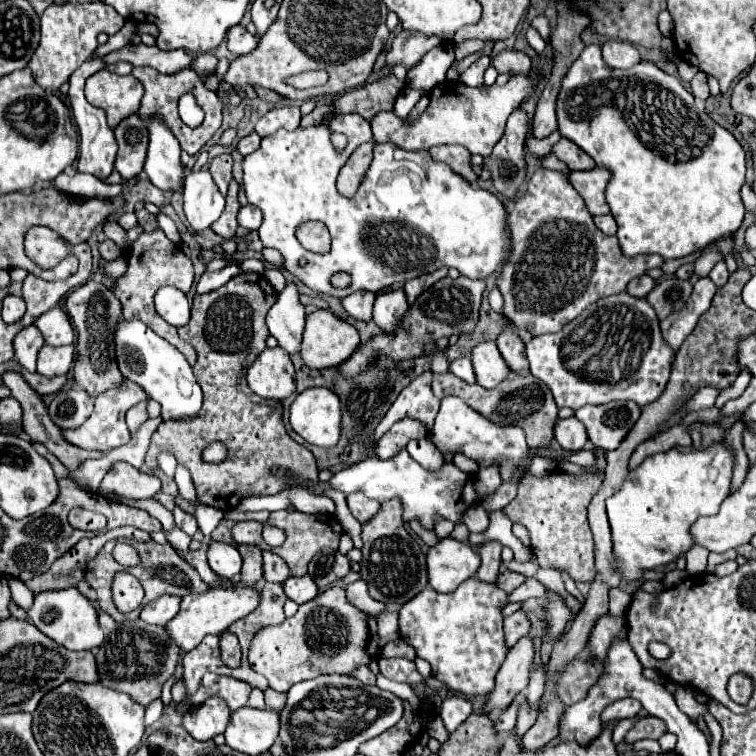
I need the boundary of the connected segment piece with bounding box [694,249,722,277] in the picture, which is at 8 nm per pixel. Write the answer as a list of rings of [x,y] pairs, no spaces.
[[[714,249],[706,251],[706,253],[694,263],[694,275],[698,275],[698,277],[706,277],[706,275],[710,273],[710,269],[714,267],[714,263],[720,261],[720,259],[722,259],[722,255],[720,255],[718,251],[714,251]]]

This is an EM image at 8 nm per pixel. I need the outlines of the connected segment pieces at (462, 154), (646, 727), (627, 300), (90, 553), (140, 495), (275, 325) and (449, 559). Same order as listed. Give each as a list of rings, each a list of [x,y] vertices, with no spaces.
[[[436,145],[430,149],[430,155],[434,161],[446,163],[454,173],[464,177],[466,181],[474,183],[476,173],[470,169],[470,153],[466,147],[460,145]]]
[[[644,717],[640,719],[628,733],[626,733],[626,741],[634,743],[638,739],[660,739],[666,733],[666,725],[662,725],[662,721],[658,721],[656,717]]]
[[[620,293],[592,303],[580,317],[566,323],[562,331],[534,337],[530,343],[526,343],[526,357],[530,361],[530,373],[550,387],[556,405],[576,411],[588,403],[602,405],[618,399],[630,399],[642,407],[656,401],[668,383],[674,353],[670,353],[670,347],[662,341],[656,313],[648,301]]]
[[[118,527],[112,531],[106,531],[102,535],[96,535],[92,539],[82,539],[70,553],[64,553],[58,561],[54,561],[52,569],[48,573],[42,573],[30,581],[26,581],[26,587],[32,593],[42,593],[42,591],[54,591],[54,589],[68,589],[76,587],[80,583],[80,573],[84,575],[86,563],[112,539],[116,537],[128,537],[134,541],[148,543],[152,537],[146,531],[140,531],[136,527]]]
[[[120,461],[114,463],[102,479],[102,495],[110,491],[130,499],[152,499],[160,491],[160,479]]]
[[[288,281],[286,287],[278,293],[276,303],[270,307],[266,325],[270,335],[278,339],[278,345],[290,355],[300,351],[302,331],[304,331],[306,311],[300,303],[300,291],[294,281]]]
[[[452,537],[438,541],[428,551],[428,583],[440,593],[454,591],[480,567],[480,555]]]

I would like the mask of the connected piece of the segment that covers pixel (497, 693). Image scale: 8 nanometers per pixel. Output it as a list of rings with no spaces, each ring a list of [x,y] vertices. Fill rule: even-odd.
[[[524,635],[510,649],[506,661],[502,663],[496,675],[494,693],[490,693],[488,703],[484,707],[486,715],[506,709],[512,703],[514,695],[526,689],[532,663],[534,663],[534,641],[530,639],[530,635]]]

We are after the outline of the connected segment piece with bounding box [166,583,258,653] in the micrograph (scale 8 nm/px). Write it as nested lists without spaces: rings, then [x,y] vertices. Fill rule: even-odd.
[[[234,583],[234,585],[236,585],[234,589],[222,589],[222,587],[210,585],[210,591],[206,591],[206,593],[190,593],[182,599],[178,615],[174,619],[170,619],[166,625],[170,639],[180,647],[182,653],[188,653],[194,647],[198,647],[206,635],[220,635],[234,621],[238,621],[240,617],[246,617],[250,611],[256,609],[258,589],[244,587],[242,583]]]

